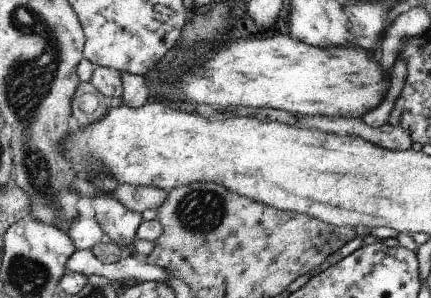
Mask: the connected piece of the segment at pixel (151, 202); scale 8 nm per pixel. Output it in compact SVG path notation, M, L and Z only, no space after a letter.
M118 184L117 188L111 192L111 196L117 198L128 209L133 209L135 212L141 213L147 208L156 211L165 202L167 193L167 191L159 188Z

